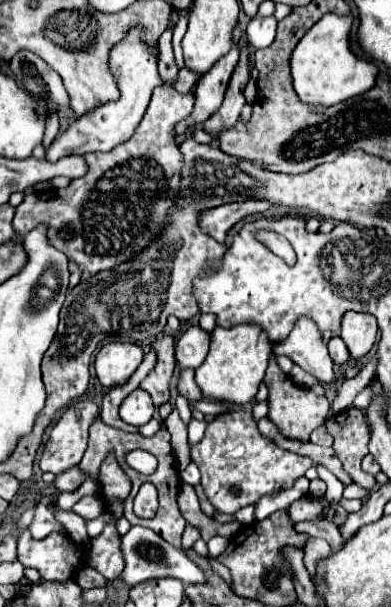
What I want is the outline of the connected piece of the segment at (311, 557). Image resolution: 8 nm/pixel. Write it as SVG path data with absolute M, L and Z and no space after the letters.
M310 538L310 540L308 540L308 544L306 544L306 548L304 548L304 564L306 564L306 568L308 568L312 580L314 580L316 574L318 574L318 572L316 572L316 564L318 564L320 560L326 560L328 554L332 554L332 548L330 548L330 544L328 544L326 540L322 540L322 538Z

